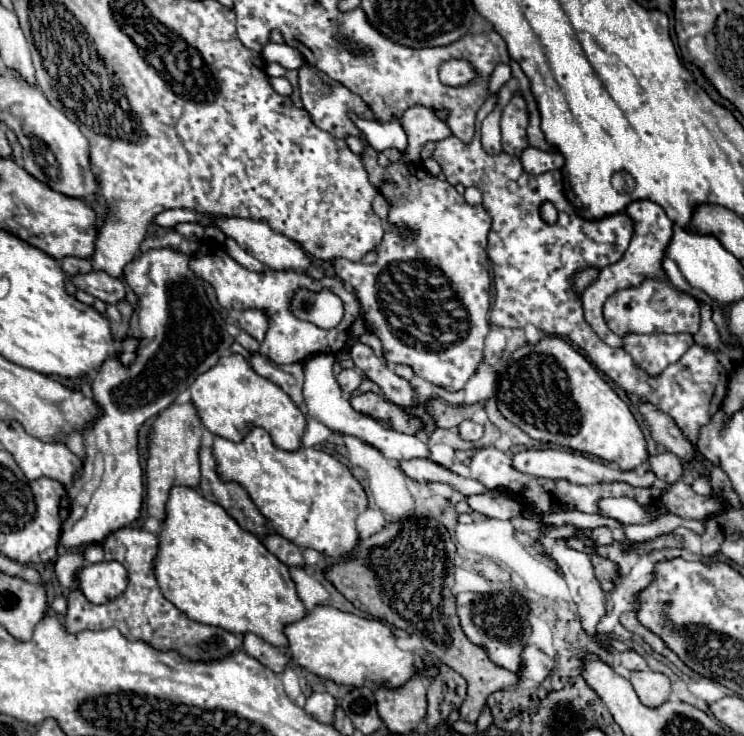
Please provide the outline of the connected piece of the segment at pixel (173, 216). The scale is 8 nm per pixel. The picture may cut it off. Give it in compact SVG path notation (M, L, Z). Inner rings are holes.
M169 210L155 218L155 224L163 228L175 228L181 222L199 222L199 214L195 210Z

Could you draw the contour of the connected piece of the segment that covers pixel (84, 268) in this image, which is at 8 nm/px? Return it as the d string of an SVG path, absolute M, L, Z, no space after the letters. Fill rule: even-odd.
M67 256L61 260L61 268L67 276L73 276L73 274L87 274L91 272L91 262L87 258L75 258L75 256Z

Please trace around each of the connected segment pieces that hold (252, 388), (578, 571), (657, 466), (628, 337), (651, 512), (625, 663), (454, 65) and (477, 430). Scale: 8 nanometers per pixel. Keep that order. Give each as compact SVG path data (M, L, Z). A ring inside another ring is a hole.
M241 354L221 358L213 368L197 376L189 390L191 402L197 406L201 422L215 436L239 442L253 426L261 426L269 432L277 448L291 452L301 446L305 416L277 384L259 376Z
M555 540L549 544L549 552L565 574L573 600L579 604L581 624L585 632L597 634L595 624L605 614L605 592L593 576L591 560L585 552L579 552L567 544L567 540Z
M661 452L657 456L651 456L649 466L657 474L657 478L665 484L673 484L685 476L683 460L673 452Z
M625 334L623 350L649 376L659 376L693 346L691 334Z
M601 498L597 502L597 512L605 518L617 520L623 526L629 524L647 524L651 520L667 514L667 508L661 500L655 500L647 506L641 506L635 498Z
M633 650L621 652L619 658L621 658L621 666L627 668L627 670L645 670L645 668L649 668L647 662L643 660L643 656L639 656L639 654L633 652Z
M449 58L439 66L439 80L445 86L461 88L471 84L477 78L477 72L465 58Z
M465 420L459 424L459 434L463 440L479 440L483 436L483 426L471 420Z

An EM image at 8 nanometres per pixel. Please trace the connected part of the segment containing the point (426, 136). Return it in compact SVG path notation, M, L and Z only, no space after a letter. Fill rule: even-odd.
M413 106L403 114L403 130L409 136L409 148L403 154L405 162L419 162L419 152L425 142L443 140L449 136L449 126L435 116L435 112L427 106Z

